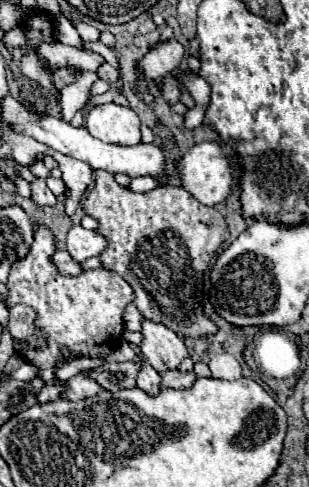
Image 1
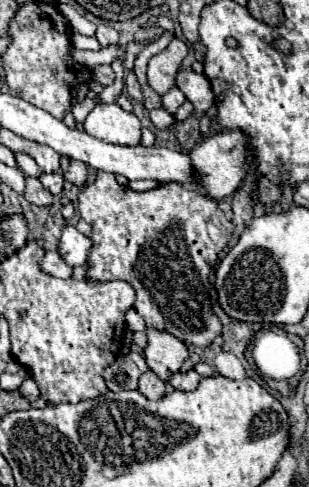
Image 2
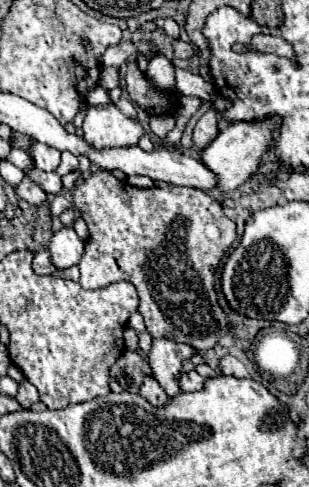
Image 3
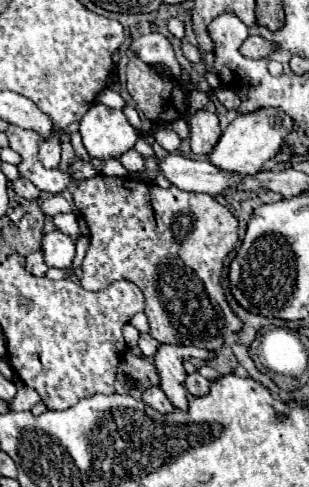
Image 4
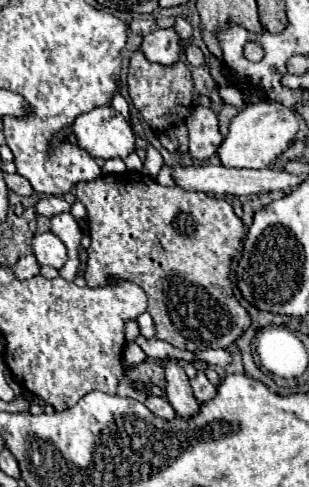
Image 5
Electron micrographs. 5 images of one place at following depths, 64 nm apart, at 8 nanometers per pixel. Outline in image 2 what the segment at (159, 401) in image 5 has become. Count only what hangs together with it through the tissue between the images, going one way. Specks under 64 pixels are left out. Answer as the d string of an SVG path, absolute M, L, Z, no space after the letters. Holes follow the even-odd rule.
M146 370L146 372L140 376L138 390L140 390L146 398L150 398L150 400L158 400L160 396L166 394L168 386L166 386L152 370Z

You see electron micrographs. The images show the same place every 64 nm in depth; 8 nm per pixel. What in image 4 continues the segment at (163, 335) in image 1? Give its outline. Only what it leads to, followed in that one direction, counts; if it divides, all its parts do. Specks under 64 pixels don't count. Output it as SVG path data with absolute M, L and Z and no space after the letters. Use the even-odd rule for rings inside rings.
M160 344L154 354L154 366L160 376L160 388L164 390L166 398L176 408L188 408L188 390L184 388L186 372L182 362L186 358L210 358L208 350L200 350L196 346L176 346L176 344Z

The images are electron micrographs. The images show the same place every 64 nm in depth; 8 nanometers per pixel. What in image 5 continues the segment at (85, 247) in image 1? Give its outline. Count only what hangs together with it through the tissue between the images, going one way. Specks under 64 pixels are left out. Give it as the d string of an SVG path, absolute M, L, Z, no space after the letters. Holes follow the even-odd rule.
M52 232L38 234L32 242L32 248L34 248L36 258L40 260L42 266L52 266L52 268L60 270L68 260L66 244Z

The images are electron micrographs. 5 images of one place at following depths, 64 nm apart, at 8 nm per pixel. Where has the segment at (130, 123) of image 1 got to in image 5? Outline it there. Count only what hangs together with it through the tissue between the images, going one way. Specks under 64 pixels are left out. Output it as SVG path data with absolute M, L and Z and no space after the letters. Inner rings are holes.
M110 106L94 108L74 120L80 148L92 158L124 158L134 150L134 132L126 118Z

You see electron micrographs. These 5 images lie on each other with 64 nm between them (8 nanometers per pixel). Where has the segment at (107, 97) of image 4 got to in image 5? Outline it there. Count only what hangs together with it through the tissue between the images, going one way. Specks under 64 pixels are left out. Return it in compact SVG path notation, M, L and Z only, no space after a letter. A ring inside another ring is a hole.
M114 95L114 97L111 100L111 107L115 108L116 111L122 113L124 118L126 118L126 120L130 124L129 104L122 95Z

